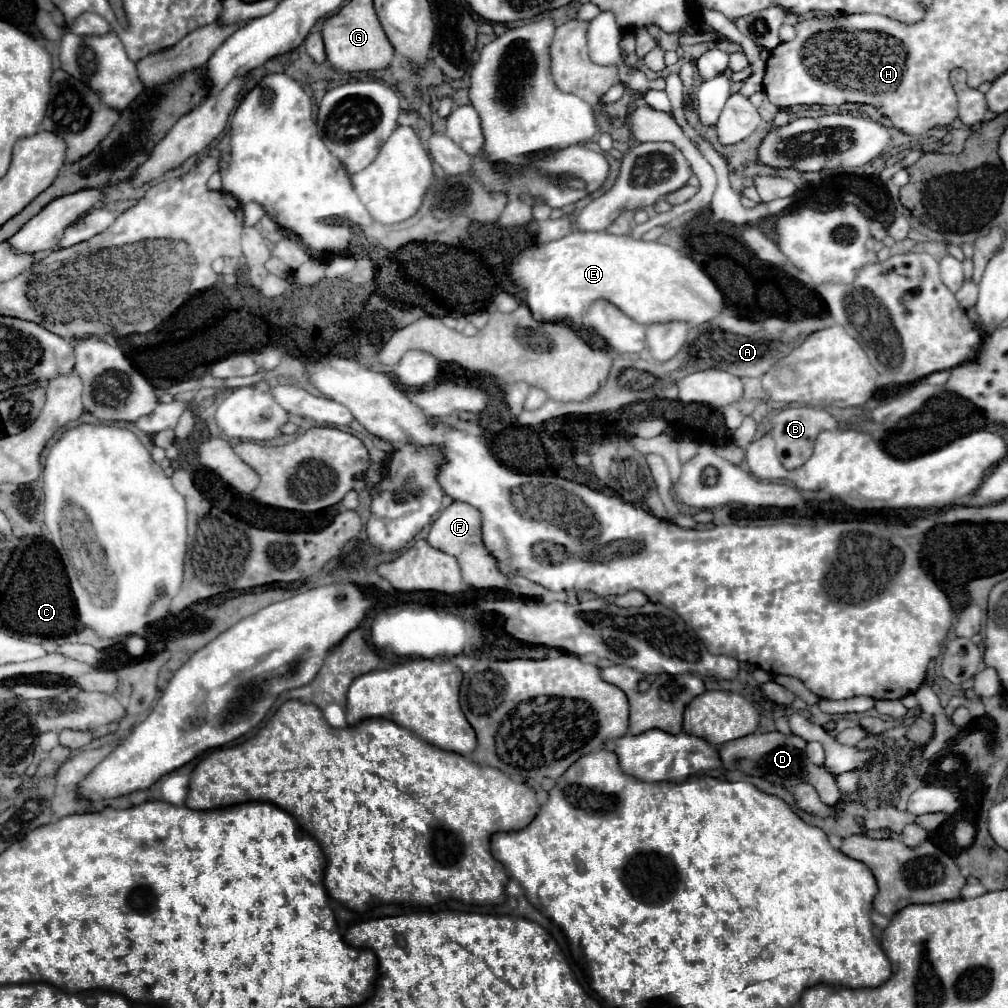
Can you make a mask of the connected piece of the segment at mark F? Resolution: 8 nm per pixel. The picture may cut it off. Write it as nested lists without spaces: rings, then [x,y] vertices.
[[[452,502],[446,510],[440,512],[440,516],[434,520],[430,534],[428,534],[428,544],[436,550],[442,550],[450,556],[454,556],[462,568],[462,578],[470,588],[508,588],[516,592],[516,586],[510,582],[510,578],[498,568],[496,558],[488,552],[482,540],[482,516],[476,508],[466,506],[464,502]]]

